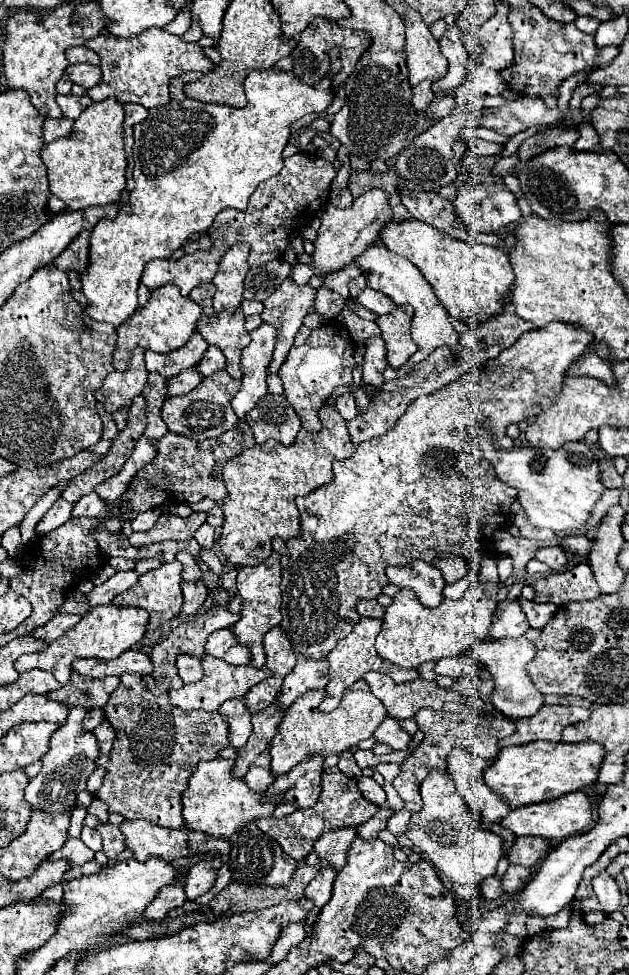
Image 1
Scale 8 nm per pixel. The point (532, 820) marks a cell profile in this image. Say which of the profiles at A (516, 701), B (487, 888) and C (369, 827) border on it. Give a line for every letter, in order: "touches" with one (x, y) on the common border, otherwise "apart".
A: apart
B: apart
C: apart

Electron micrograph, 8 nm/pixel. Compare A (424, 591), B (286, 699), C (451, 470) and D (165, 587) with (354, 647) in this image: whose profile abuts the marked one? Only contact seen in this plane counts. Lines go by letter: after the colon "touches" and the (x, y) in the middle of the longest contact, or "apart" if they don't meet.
A: apart
B: touches (328, 673)
C: touches (343, 637)
D: apart

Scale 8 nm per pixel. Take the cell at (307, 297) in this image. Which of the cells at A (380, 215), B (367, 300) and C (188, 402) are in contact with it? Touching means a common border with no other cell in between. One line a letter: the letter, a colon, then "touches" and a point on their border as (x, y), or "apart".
A: touches (296, 282)
B: apart
C: apart

